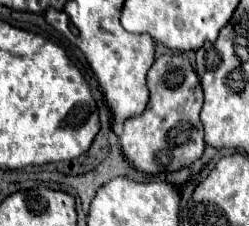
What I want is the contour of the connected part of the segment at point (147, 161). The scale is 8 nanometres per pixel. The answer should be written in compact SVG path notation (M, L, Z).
M164 54L156 58L148 70L148 88L150 102L146 110L140 116L124 122L124 130L120 134L124 158L136 170L146 174L174 172L190 166L206 148L204 128L200 122L204 92L190 58L186 54Z

